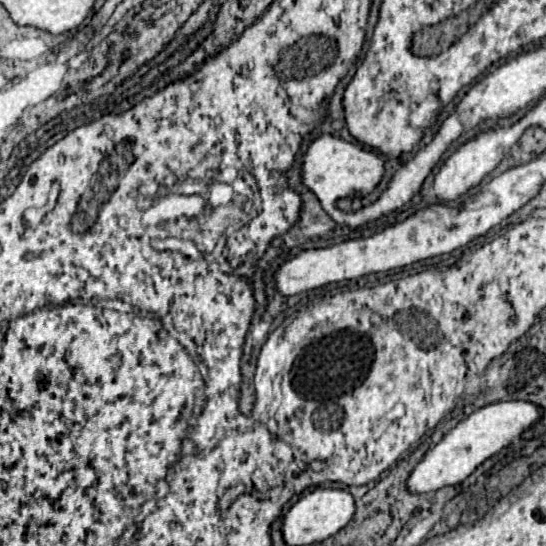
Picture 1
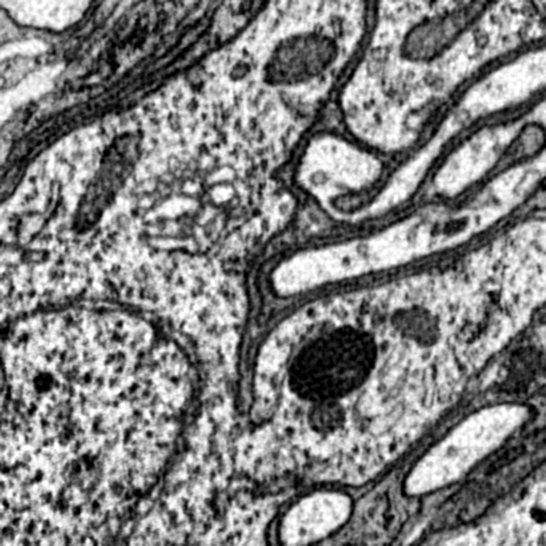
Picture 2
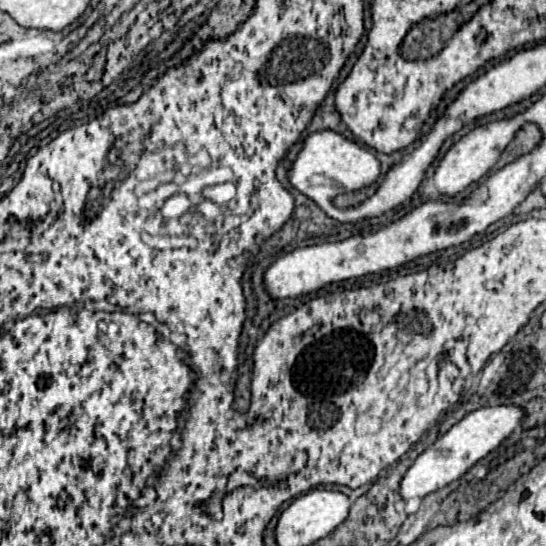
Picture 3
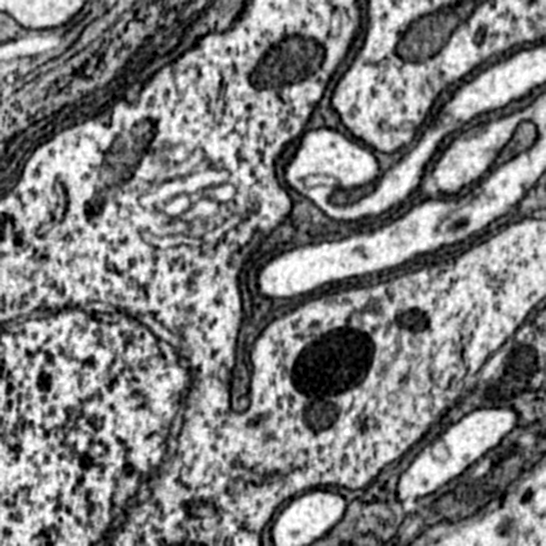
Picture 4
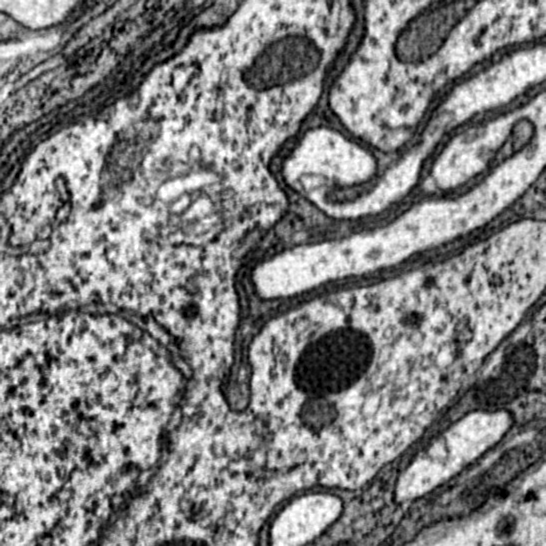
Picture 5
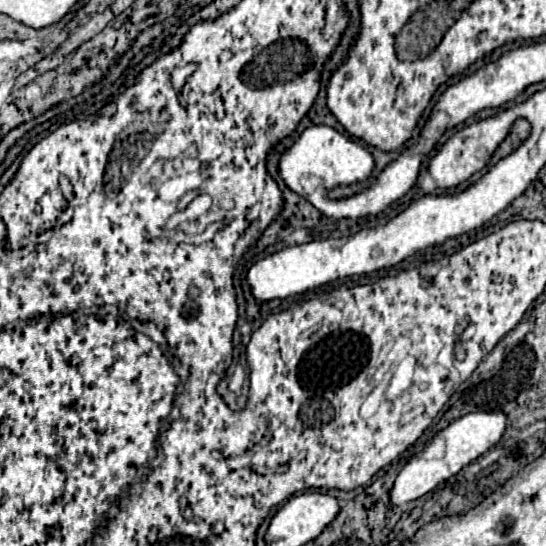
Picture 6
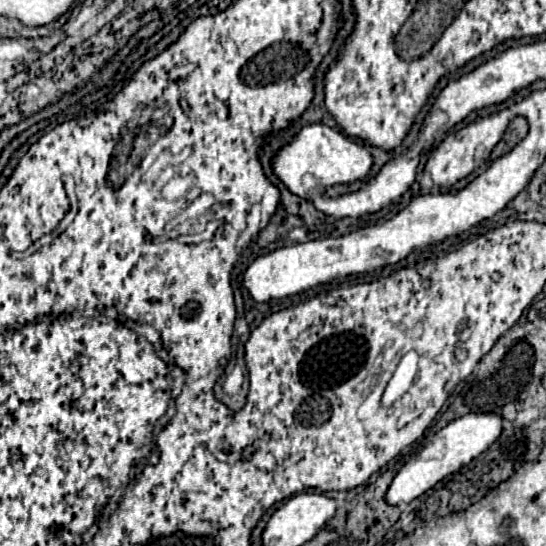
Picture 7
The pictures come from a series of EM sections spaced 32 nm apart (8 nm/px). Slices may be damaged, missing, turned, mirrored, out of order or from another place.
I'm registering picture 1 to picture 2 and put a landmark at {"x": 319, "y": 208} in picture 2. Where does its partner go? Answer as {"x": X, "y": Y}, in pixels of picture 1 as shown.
{"x": 319, "y": 208}

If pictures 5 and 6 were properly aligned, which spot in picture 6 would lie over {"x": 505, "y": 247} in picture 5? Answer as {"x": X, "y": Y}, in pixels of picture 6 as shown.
{"x": 505, "y": 247}

